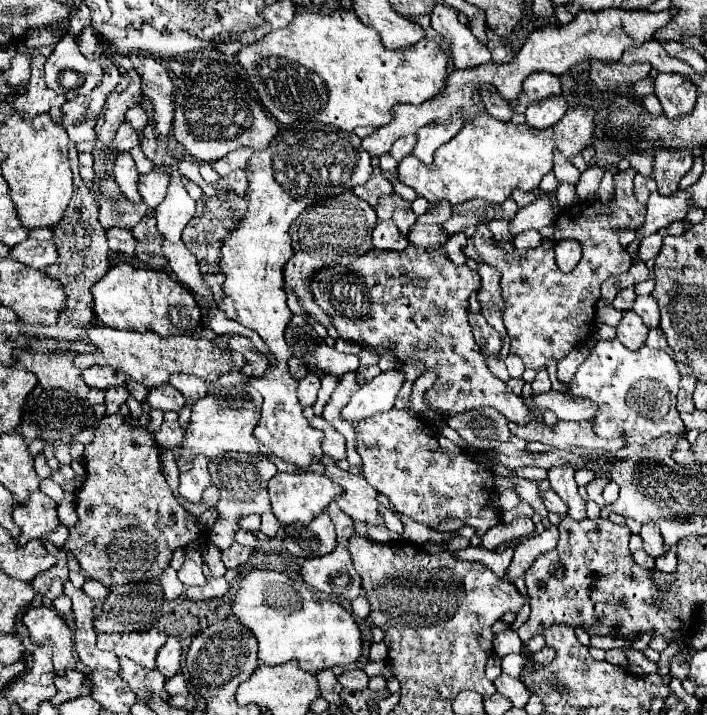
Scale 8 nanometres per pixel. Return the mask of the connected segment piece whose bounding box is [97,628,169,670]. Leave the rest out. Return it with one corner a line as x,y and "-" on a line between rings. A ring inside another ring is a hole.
151,628
147,632
129,632
129,634
119,634
119,636
111,636
111,634
103,634
97,636
97,646
101,650
109,650
115,652
115,656
119,658
131,658
133,662
145,666
145,668
157,668
157,654
161,650
161,646
167,642
167,632
161,632
157,628

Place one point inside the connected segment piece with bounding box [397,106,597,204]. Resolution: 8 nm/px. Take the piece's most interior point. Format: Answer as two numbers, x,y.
488,160

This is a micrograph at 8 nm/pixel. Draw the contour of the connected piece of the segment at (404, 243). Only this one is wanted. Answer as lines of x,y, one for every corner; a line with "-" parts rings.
391,219
377,223
372,232
371,240
373,240
374,248
379,250
401,251
409,245
407,238
399,232

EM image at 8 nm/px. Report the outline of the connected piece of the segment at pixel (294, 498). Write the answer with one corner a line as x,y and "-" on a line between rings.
305,472
305,474
277,474
269,480
269,498
271,498
271,508
273,514
277,516
277,520
281,524
293,524
293,522
301,522
307,524
309,520
313,520
315,516
319,516
329,502
333,502
337,496
343,494
343,490
329,480
323,474
317,472

